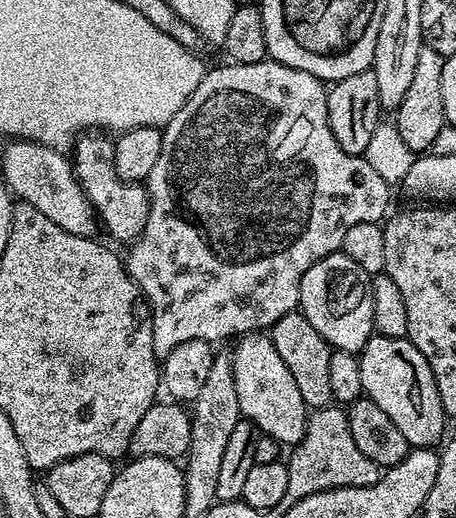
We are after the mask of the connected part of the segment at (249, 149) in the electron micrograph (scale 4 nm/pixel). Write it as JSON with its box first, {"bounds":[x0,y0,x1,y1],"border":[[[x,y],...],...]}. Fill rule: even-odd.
{"bounds":[127,58,391,358],"border":[[[268,58],[254,64],[225,62],[222,68],[210,67],[199,86],[195,86],[195,94],[187,98],[179,114],[175,114],[175,118],[171,118],[171,122],[165,125],[161,137],[163,150],[159,150],[159,159],[155,166],[151,166],[147,181],[149,213],[145,229],[130,247],[134,248],[130,250],[129,256],[127,255],[129,277],[136,282],[140,295],[149,299],[147,307],[153,318],[153,345],[159,358],[171,354],[171,350],[175,350],[175,346],[183,342],[218,342],[217,340],[225,340],[228,336],[240,338],[272,328],[275,322],[279,322],[279,318],[283,318],[283,314],[298,311],[301,303],[299,286],[303,274],[307,274],[310,266],[324,256],[338,251],[343,242],[343,234],[347,234],[351,226],[359,226],[359,222],[376,224],[384,221],[390,211],[391,185],[379,178],[379,174],[371,166],[371,162],[365,160],[364,155],[344,152],[339,142],[335,142],[327,118],[326,85],[319,78],[307,74],[307,70],[295,70]]]}

